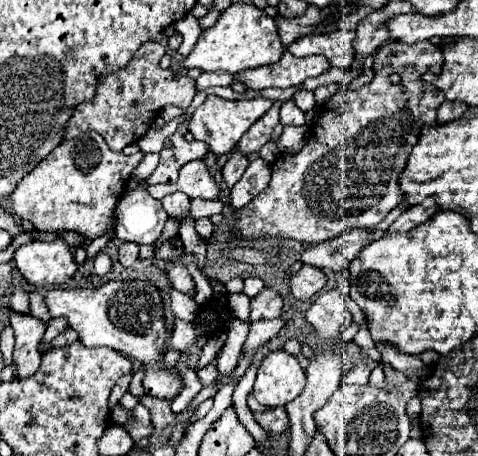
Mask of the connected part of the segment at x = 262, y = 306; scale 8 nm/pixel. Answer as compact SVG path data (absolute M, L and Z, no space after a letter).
M262 288L258 296L250 300L252 306L252 322L266 320L266 318L280 318L282 316L282 296L274 288Z

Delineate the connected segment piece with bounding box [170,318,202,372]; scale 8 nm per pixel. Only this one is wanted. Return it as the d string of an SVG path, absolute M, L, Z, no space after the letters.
M176 320L174 324L174 332L172 332L172 350L182 350L188 354L188 368L192 368L194 372L198 372L198 358L202 354L202 346L198 346L198 336L194 332L192 322L184 322L184 320Z

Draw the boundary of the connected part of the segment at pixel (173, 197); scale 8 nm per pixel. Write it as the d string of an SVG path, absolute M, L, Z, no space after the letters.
M184 192L168 194L168 196L164 196L164 210L168 212L170 218L174 218L174 220L180 222L190 212L190 198Z

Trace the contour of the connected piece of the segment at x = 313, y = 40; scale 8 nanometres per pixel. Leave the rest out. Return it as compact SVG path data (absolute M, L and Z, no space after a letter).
M336 30L328 34L312 34L302 36L300 40L294 40L288 46L288 52L294 56L310 56L310 54L322 54L330 60L332 66L338 66L342 70L348 70L354 60L354 38L356 32L348 30Z

